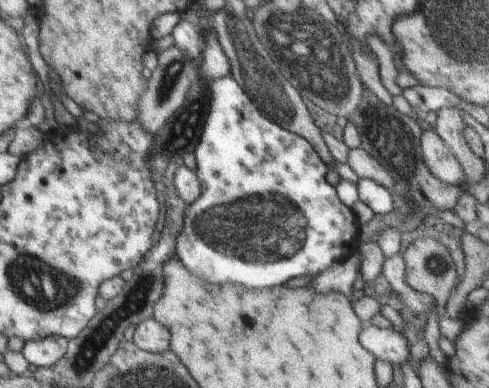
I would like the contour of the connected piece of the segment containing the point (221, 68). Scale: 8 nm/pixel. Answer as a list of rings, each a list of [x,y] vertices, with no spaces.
[[[213,29],[206,31],[206,43],[204,44],[203,54],[201,54],[202,68],[200,78],[215,80],[231,74],[231,64],[224,54],[223,48],[217,39]]]

